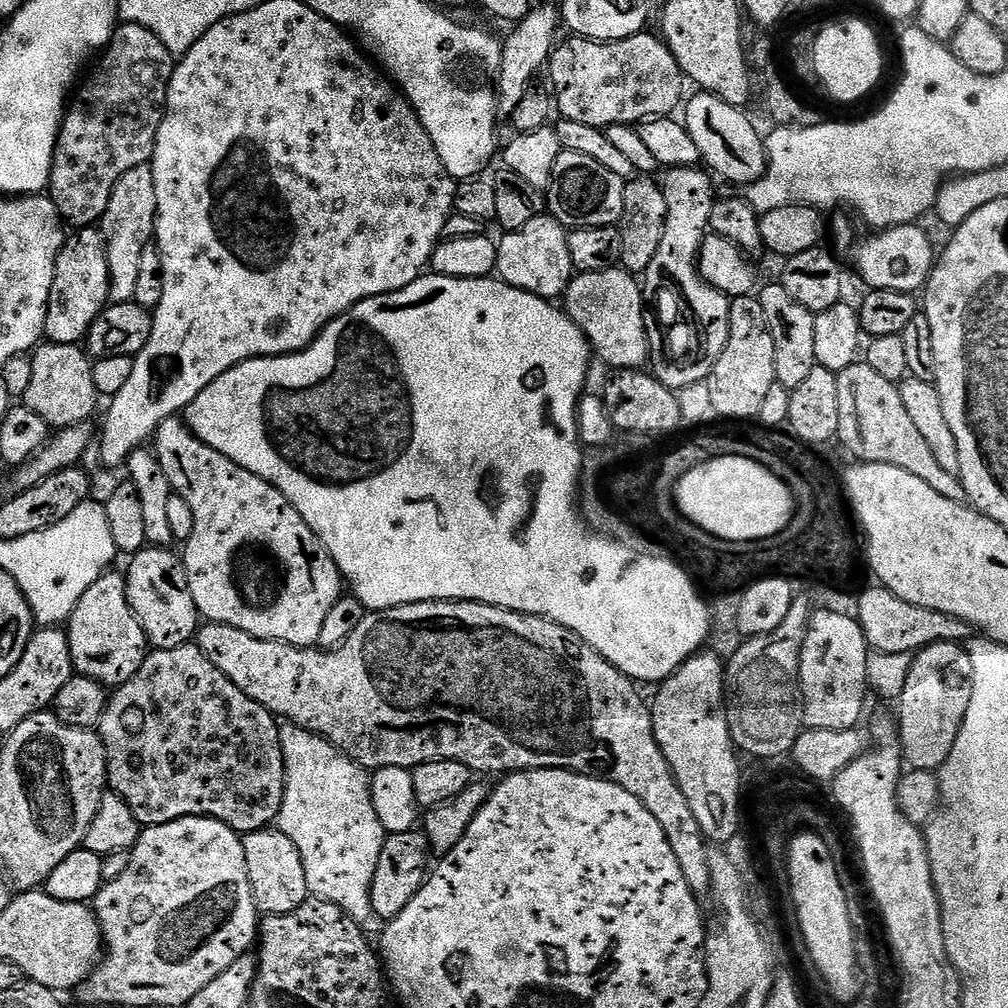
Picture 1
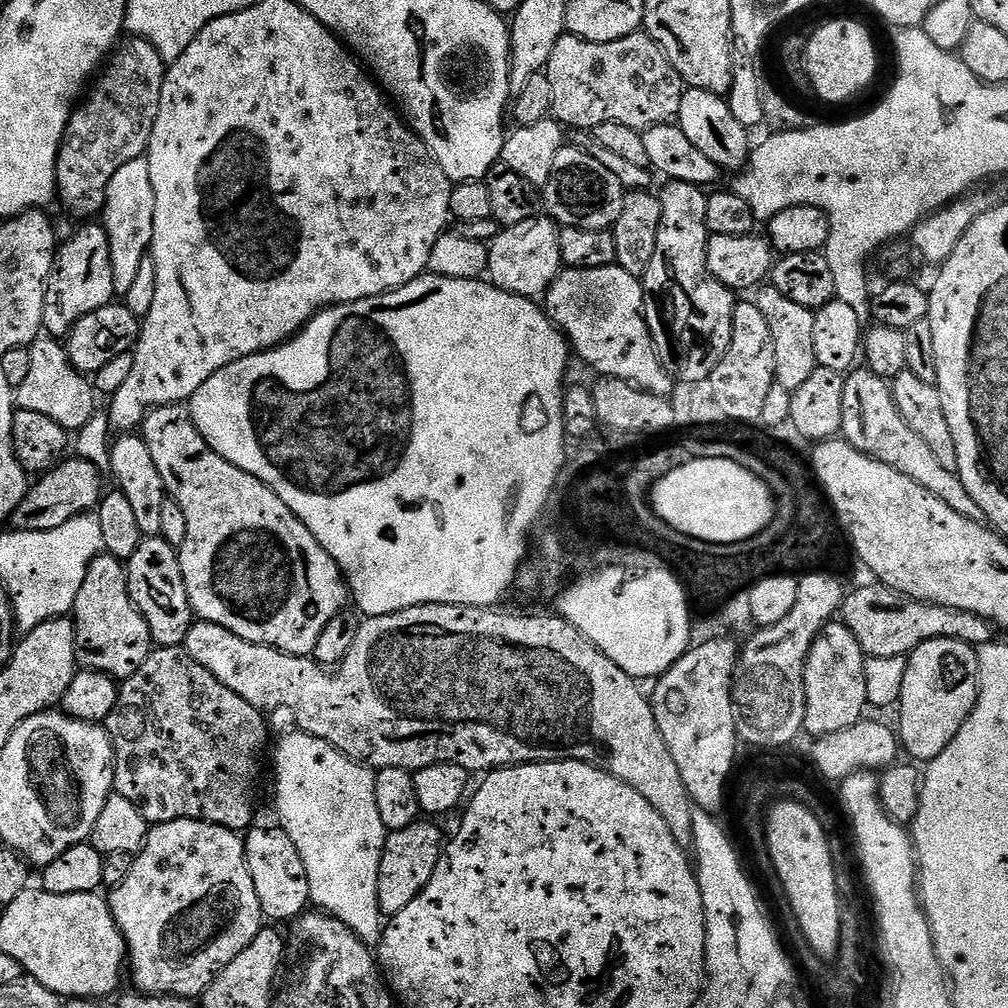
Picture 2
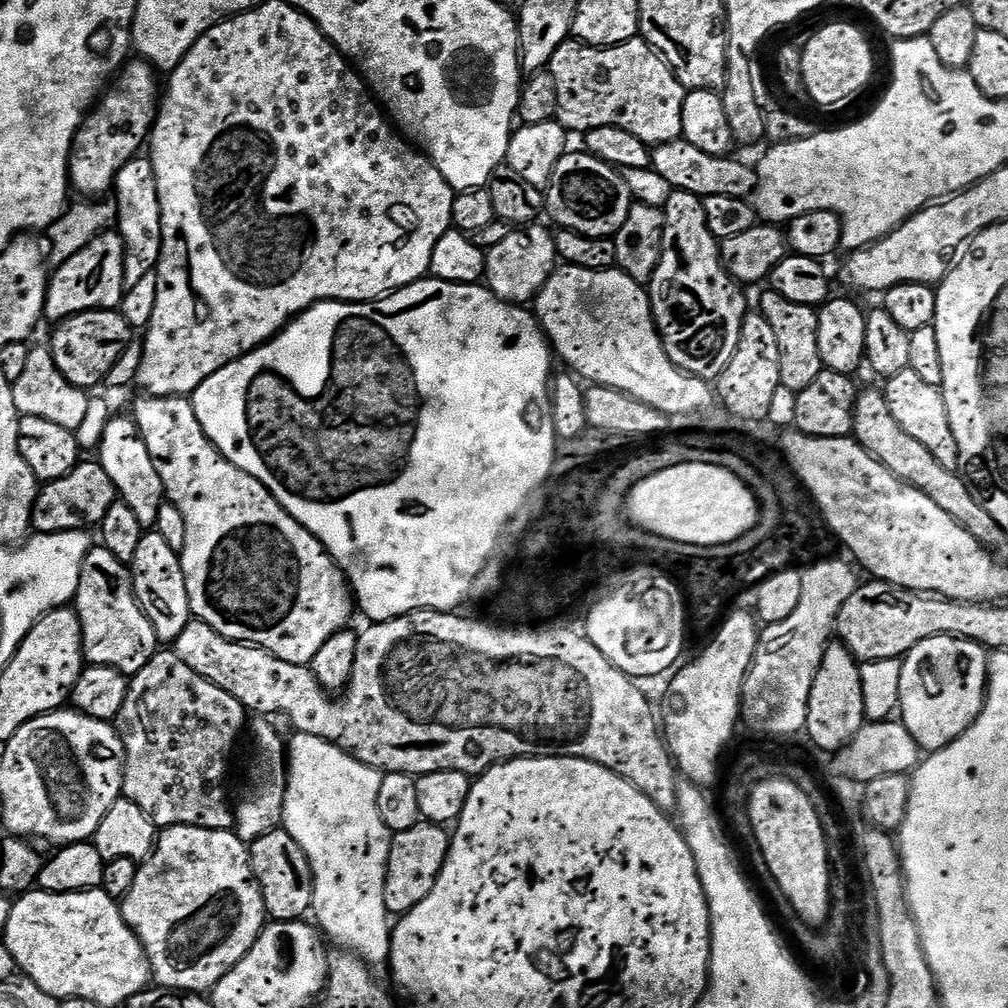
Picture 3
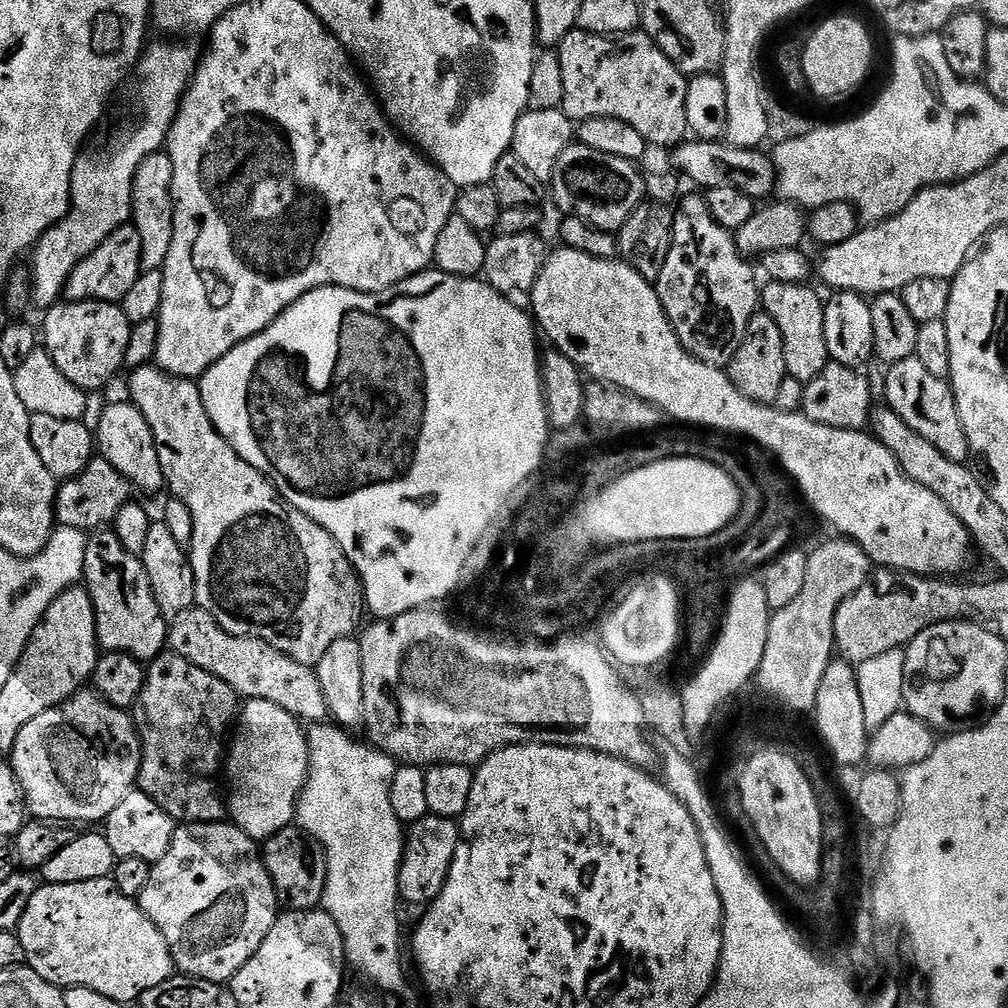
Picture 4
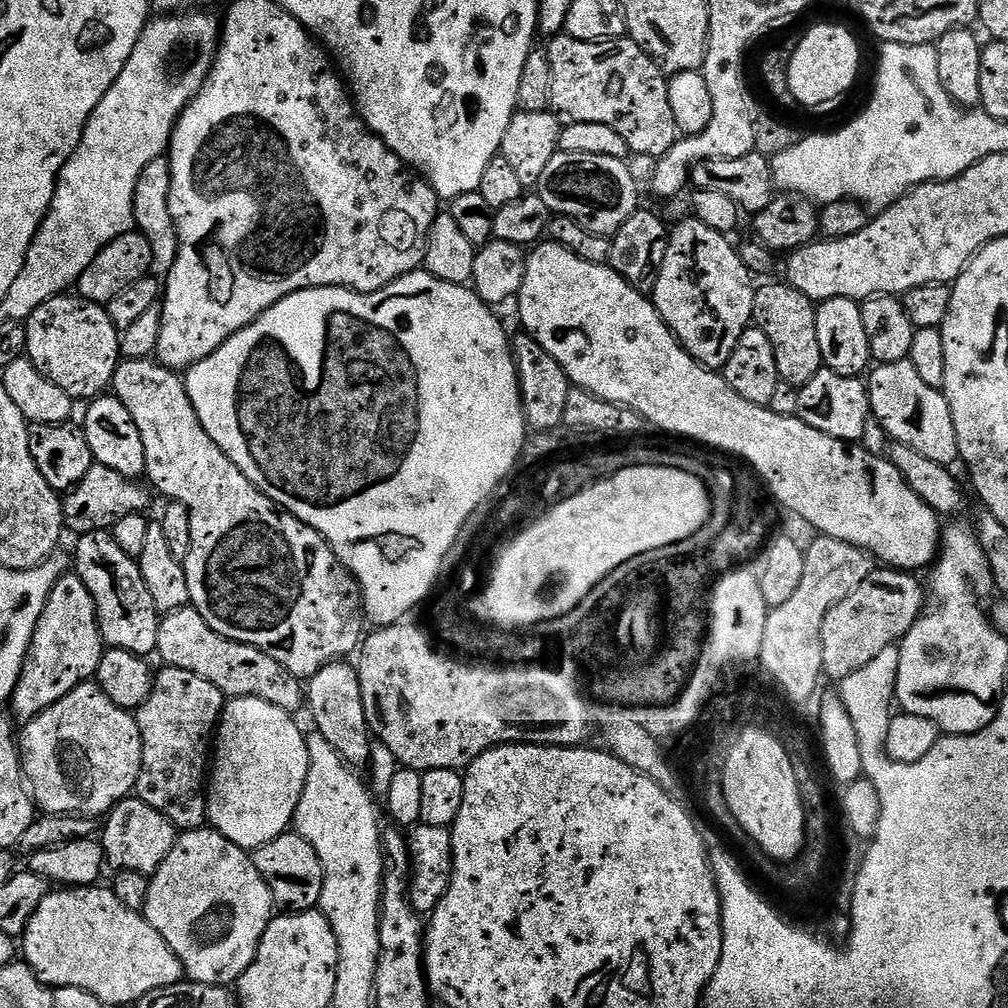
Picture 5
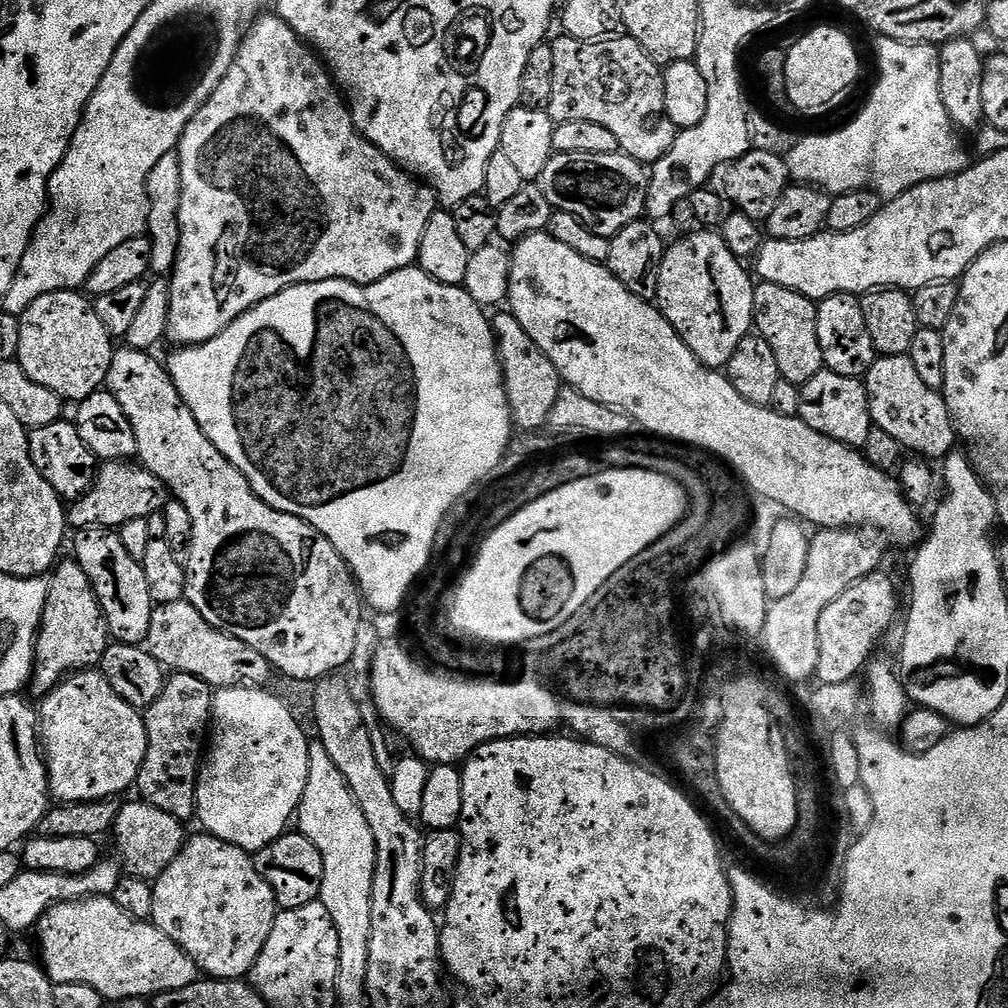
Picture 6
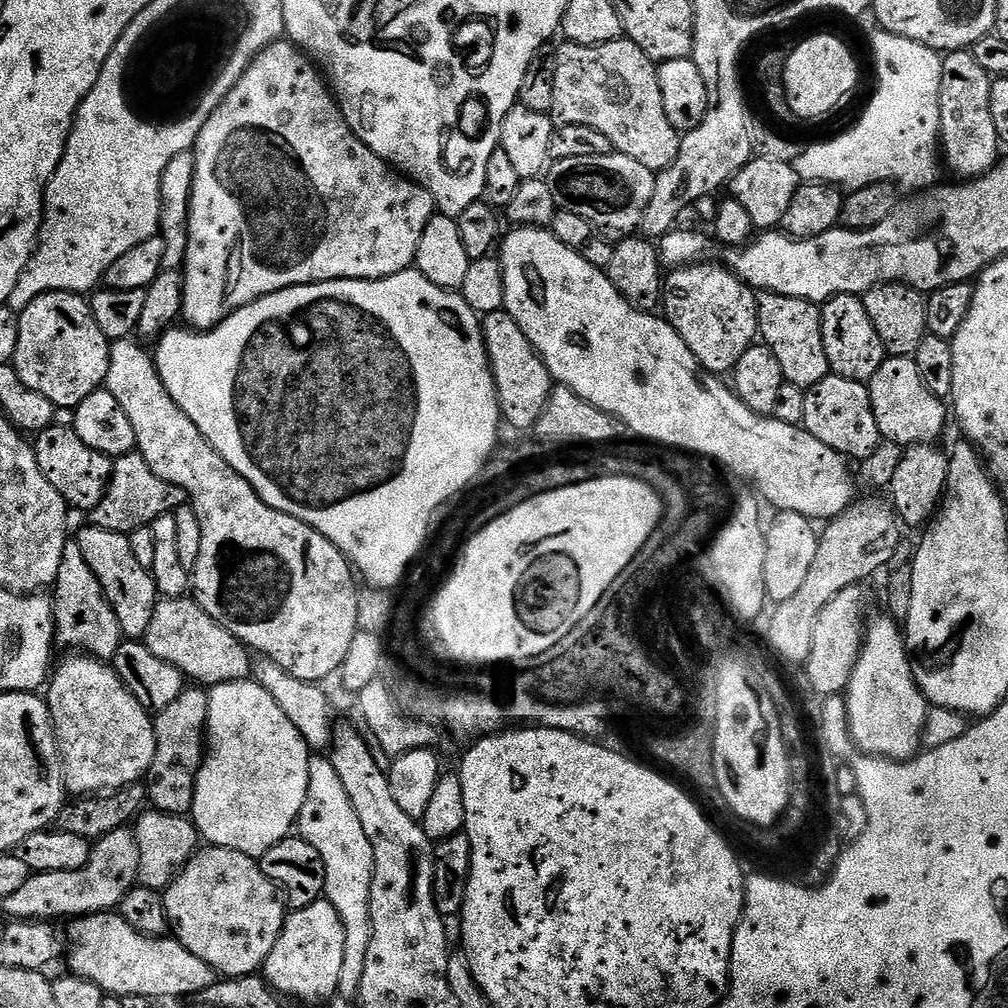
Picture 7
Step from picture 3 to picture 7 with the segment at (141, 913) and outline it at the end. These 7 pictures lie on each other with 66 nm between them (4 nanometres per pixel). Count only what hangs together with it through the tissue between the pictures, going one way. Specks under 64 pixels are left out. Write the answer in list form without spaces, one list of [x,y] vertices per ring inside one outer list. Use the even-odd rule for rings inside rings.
[[[204,846],[190,857],[184,869],[162,892],[164,909],[171,935],[190,954],[202,958],[221,977],[250,976],[264,967],[274,942],[278,942],[284,925],[286,904],[275,884],[262,874],[259,863],[253,857],[229,848]]]

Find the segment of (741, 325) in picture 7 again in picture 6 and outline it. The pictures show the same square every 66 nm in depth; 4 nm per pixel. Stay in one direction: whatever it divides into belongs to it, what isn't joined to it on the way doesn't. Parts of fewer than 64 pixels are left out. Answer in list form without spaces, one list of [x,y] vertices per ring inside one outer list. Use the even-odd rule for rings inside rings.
[[[696,230],[696,231],[700,232],[692,232],[689,234],[689,236],[682,237],[681,240],[677,242],[677,244],[669,243],[667,245],[664,257],[662,258],[662,266],[660,267],[660,273],[658,274],[658,290],[656,291],[655,303],[658,305],[660,313],[662,313],[664,317],[666,317],[666,319],[668,319],[668,321],[670,322],[670,326],[674,326],[674,330],[678,335],[680,335],[680,337],[682,338],[682,342],[686,342],[686,346],[688,347],[688,349],[690,349],[690,351],[692,351],[693,354],[696,355],[698,359],[700,359],[700,361],[706,365],[706,367],[713,370],[724,370],[727,369],[728,363],[730,362],[730,358],[734,358],[734,350],[738,350],[738,342],[742,342],[742,338],[746,338],[753,331],[754,317],[752,311],[754,310],[754,298],[756,297],[756,289],[754,287],[753,277],[750,275],[750,272],[749,272],[750,277],[748,277],[748,272],[746,269],[744,269],[747,267],[745,267],[745,265],[737,258],[737,256],[734,253],[732,253],[731,250],[728,249],[728,247],[726,246],[726,242],[724,241],[723,235],[721,235],[719,231],[716,230]]]

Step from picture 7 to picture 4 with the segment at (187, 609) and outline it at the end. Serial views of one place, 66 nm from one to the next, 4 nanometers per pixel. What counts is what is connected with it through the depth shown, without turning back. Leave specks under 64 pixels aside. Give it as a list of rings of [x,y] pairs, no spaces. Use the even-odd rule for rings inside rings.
[[[198,607],[189,608],[171,621],[166,644],[175,655],[186,658],[186,662],[229,684],[237,697],[277,704],[304,722],[325,719],[324,699],[309,665],[294,662],[289,656],[275,652],[268,644],[228,635],[216,625],[210,614]]]

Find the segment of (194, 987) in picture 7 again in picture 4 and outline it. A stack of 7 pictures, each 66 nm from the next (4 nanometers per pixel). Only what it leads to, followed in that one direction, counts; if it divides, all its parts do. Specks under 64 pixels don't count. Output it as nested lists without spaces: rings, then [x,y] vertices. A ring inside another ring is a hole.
[[[110,878],[74,884],[41,883],[22,914],[18,939],[23,963],[45,983],[57,990],[85,988],[105,996],[117,1006],[139,1001],[146,990],[167,984],[174,976],[172,960],[156,928],[148,923],[137,901],[123,896]]]

